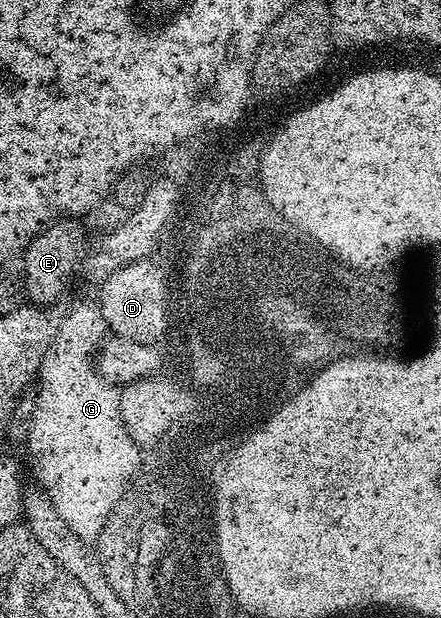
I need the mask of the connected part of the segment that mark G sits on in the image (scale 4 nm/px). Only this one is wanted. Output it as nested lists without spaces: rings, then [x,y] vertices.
[[[99,305],[76,306],[65,318],[59,321],[56,328],[56,335],[54,336],[54,344],[50,344],[50,352],[46,352],[46,356],[40,365],[38,375],[38,412],[34,412],[34,424],[30,428],[26,443],[26,449],[32,453],[32,466],[36,469],[35,481],[47,492],[50,500],[54,500],[54,508],[58,508],[58,513],[62,516],[62,520],[66,520],[66,524],[70,524],[70,528],[74,528],[74,532],[78,532],[78,536],[89,540],[99,538],[102,528],[110,516],[110,512],[119,505],[120,497],[125,494],[130,483],[135,479],[132,477],[135,476],[136,469],[140,466],[140,454],[142,454],[141,447],[136,446],[134,440],[130,440],[130,436],[122,424],[122,416],[120,415],[120,390],[113,383],[107,382],[96,368],[94,359],[99,351],[100,343],[104,341],[105,337],[106,325],[103,315],[100,314]]]

